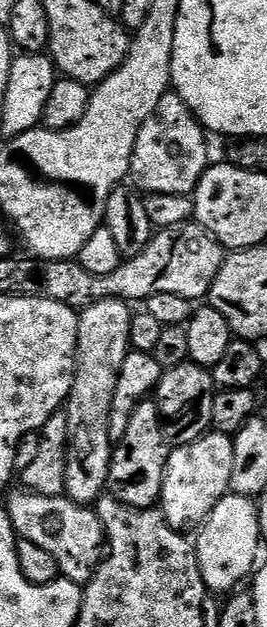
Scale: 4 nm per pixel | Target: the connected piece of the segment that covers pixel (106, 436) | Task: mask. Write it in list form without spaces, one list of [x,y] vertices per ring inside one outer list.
[[[108,297],[92,303],[88,308],[78,313],[78,354],[74,357],[74,378],[70,394],[66,396],[64,402],[64,412],[66,415],[66,462],[64,463],[64,487],[66,488],[65,496],[72,498],[78,505],[89,506],[103,494],[107,488],[106,480],[110,474],[110,455],[112,452],[112,430],[110,428],[110,412],[114,406],[114,391],[118,382],[118,375],[122,370],[122,365],[126,362],[127,353],[131,352],[130,347],[130,318],[132,309],[125,301],[118,297]]]

